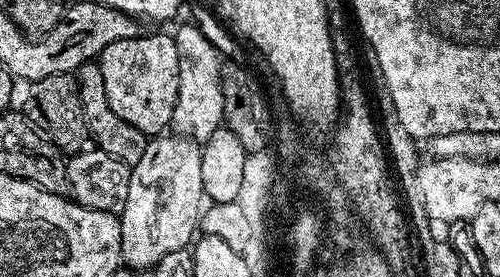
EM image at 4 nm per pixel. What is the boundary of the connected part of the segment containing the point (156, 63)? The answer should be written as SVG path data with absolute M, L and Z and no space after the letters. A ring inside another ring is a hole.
M145 32L139 38L115 40L115 44L103 48L99 65L107 88L107 104L111 104L115 116L135 124L146 136L157 136L170 129L179 84L179 52L172 33Z

